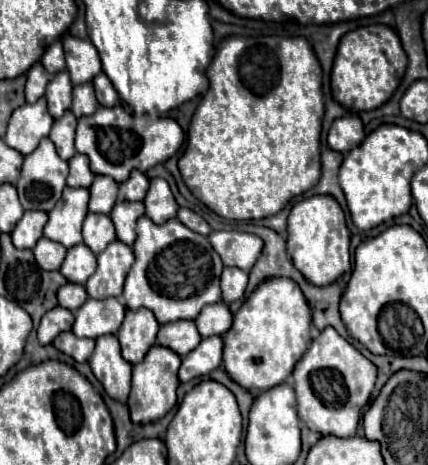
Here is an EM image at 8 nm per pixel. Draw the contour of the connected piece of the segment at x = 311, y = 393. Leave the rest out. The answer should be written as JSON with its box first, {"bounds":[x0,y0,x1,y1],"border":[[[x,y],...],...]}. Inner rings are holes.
{"bounds":[293,328,377,438],"border":[[[327,328],[315,338],[305,356],[297,362],[293,370],[293,386],[297,394],[297,412],[301,422],[323,436],[333,434],[339,438],[355,436],[361,418],[361,408],[369,402],[371,390],[375,386],[377,368],[361,356],[343,336]]]}

